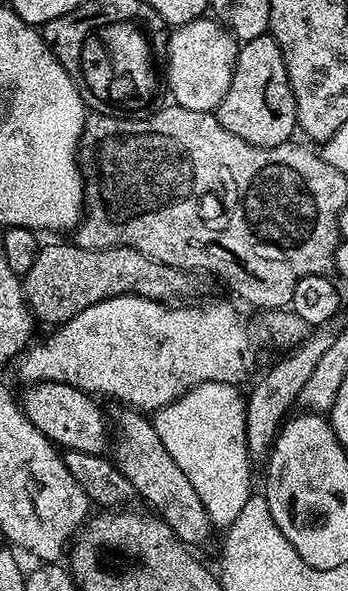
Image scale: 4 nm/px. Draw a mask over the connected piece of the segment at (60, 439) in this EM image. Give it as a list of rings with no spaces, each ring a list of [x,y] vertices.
[[[33,384],[25,387],[22,409],[26,418],[43,434],[46,439],[64,450],[101,455],[104,447],[110,444],[110,428],[104,425],[104,416],[98,405],[89,398],[87,391],[72,384]]]

